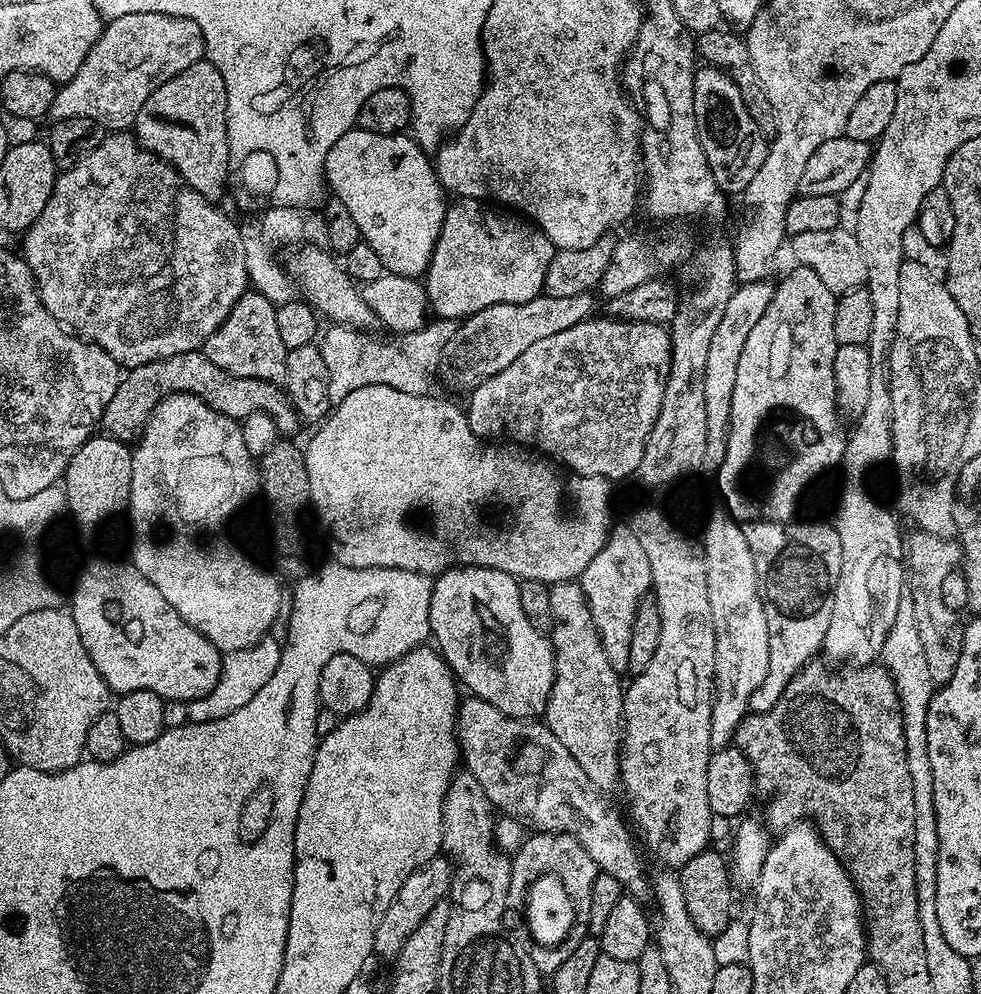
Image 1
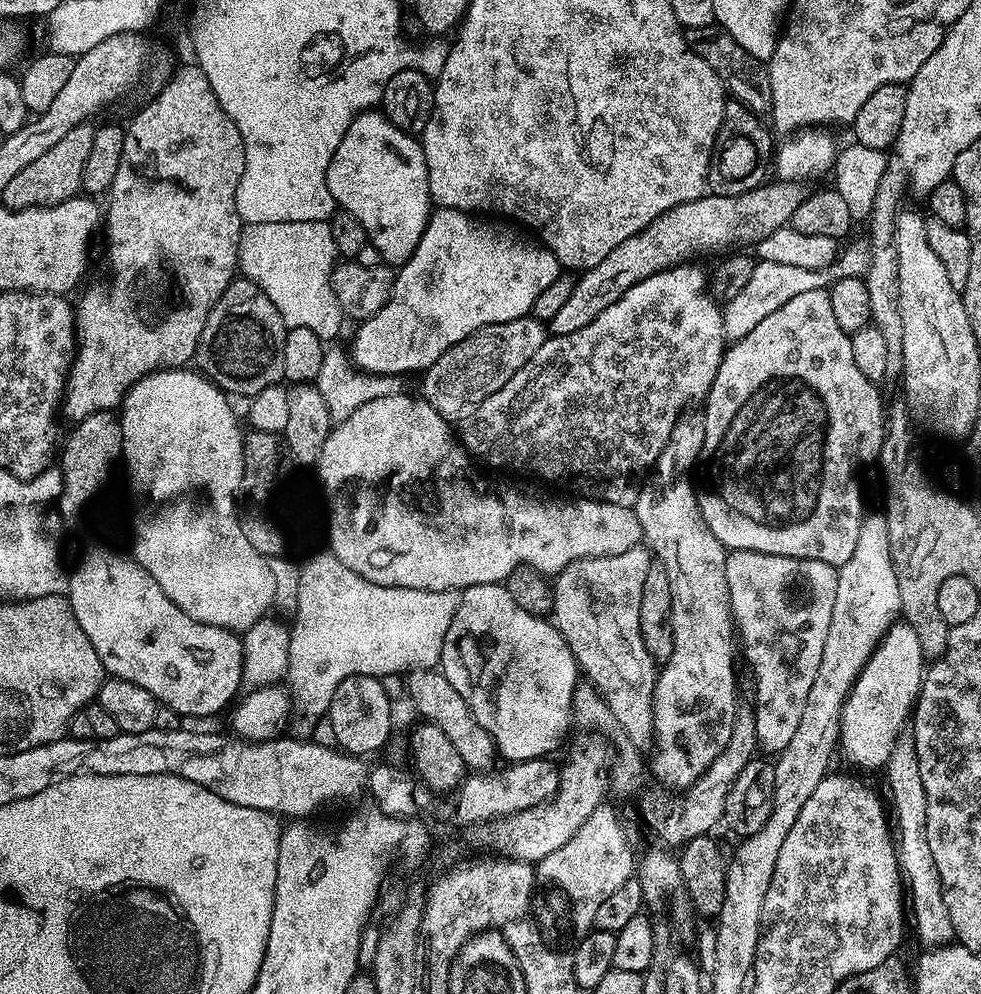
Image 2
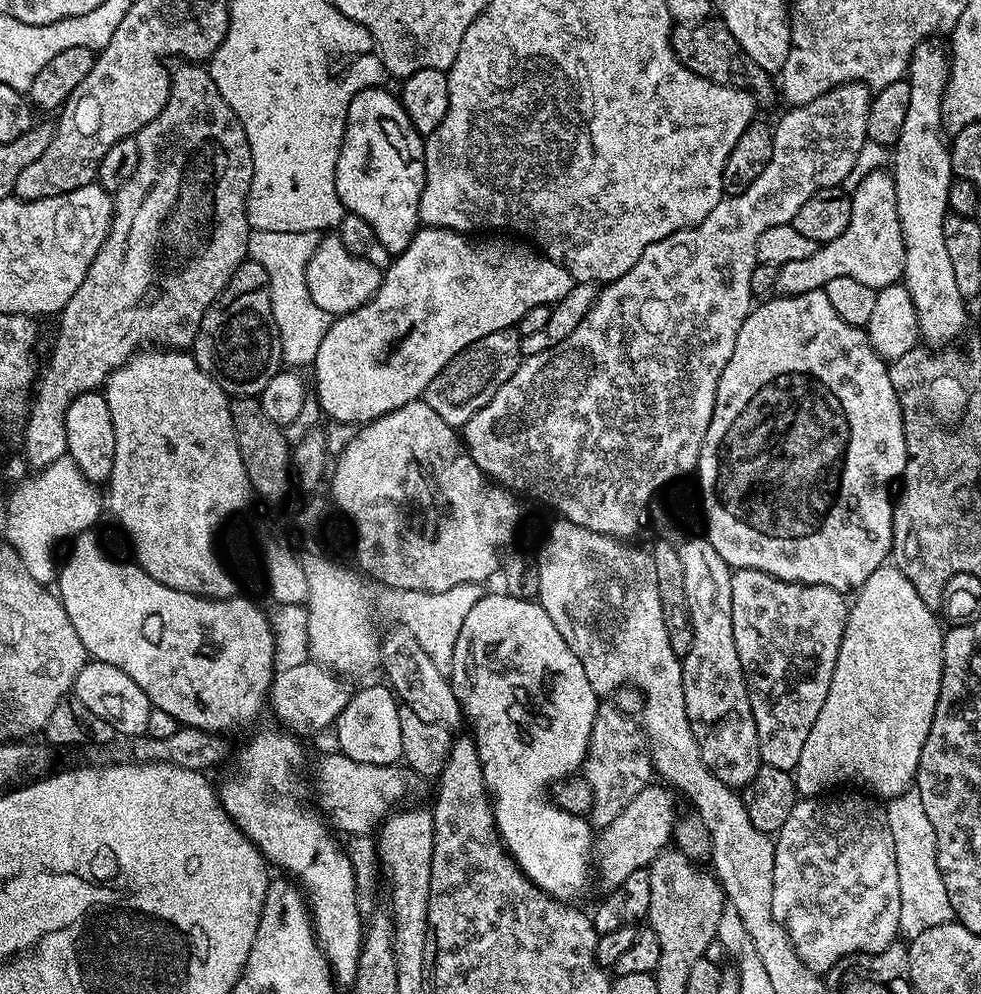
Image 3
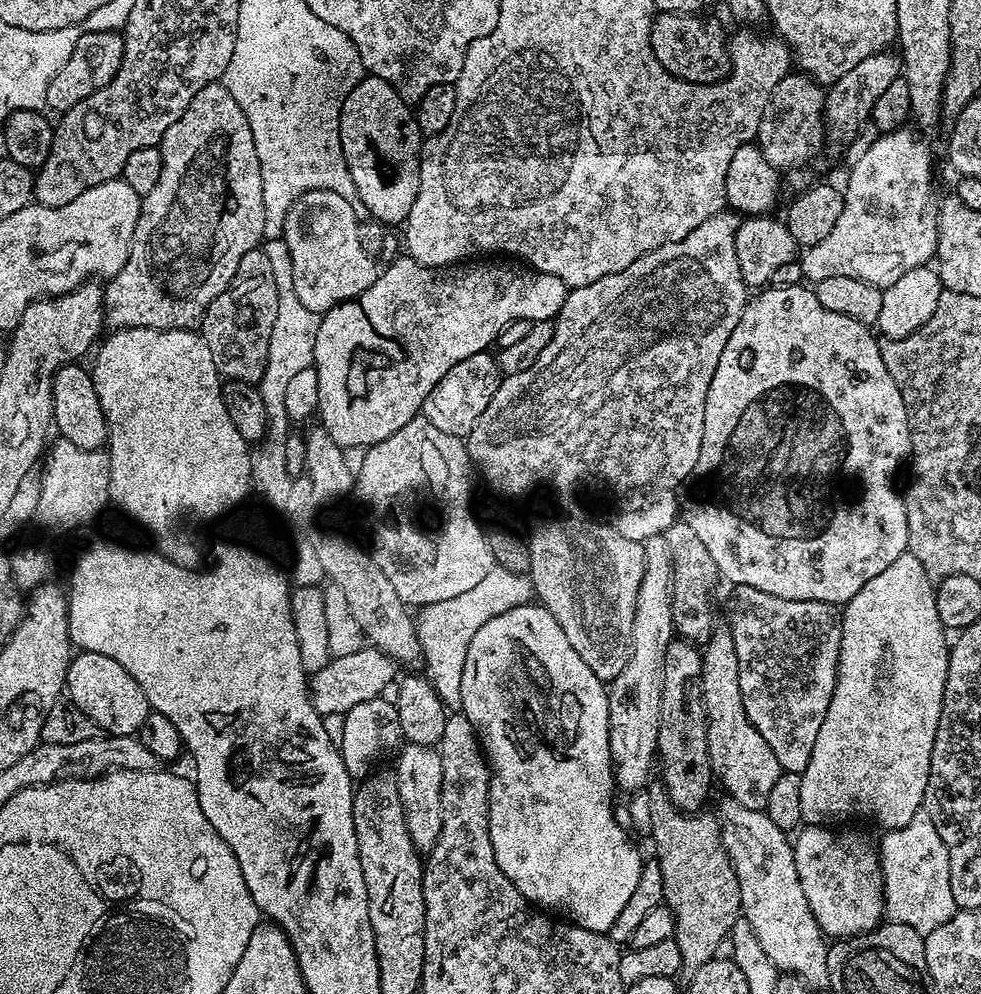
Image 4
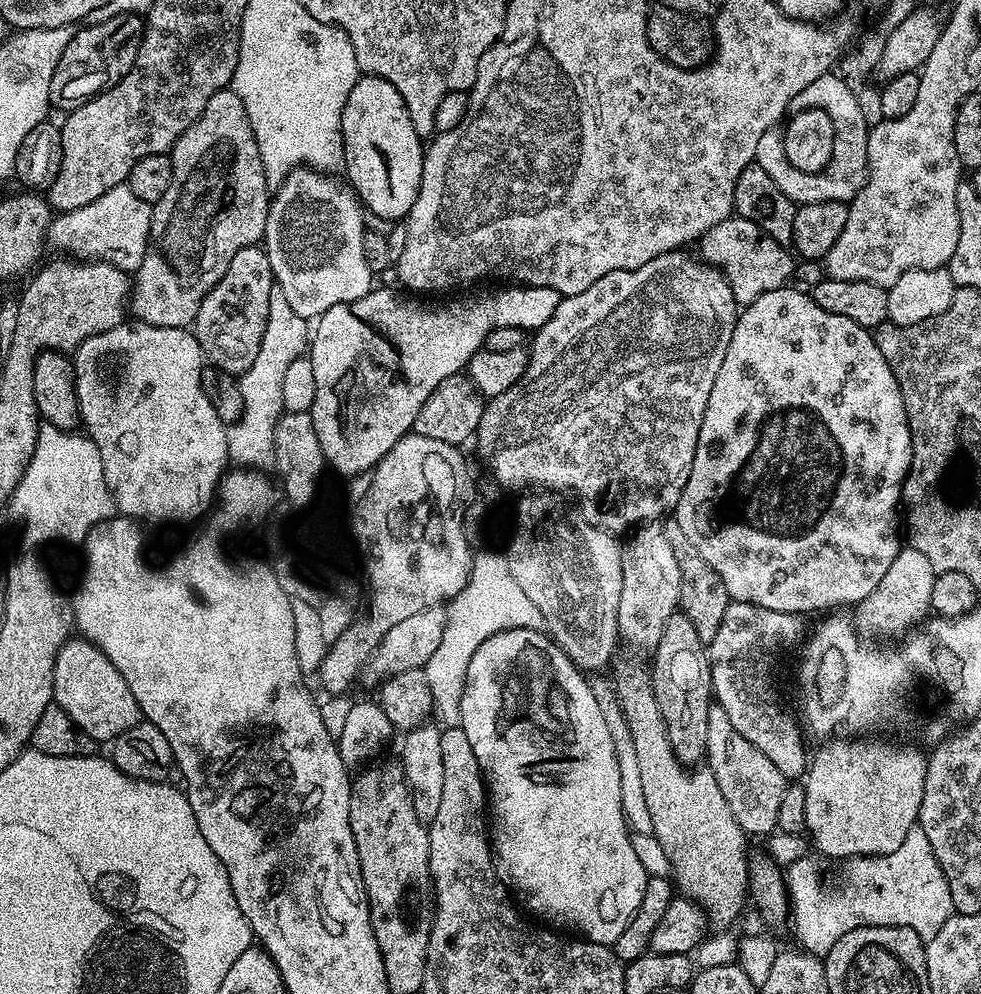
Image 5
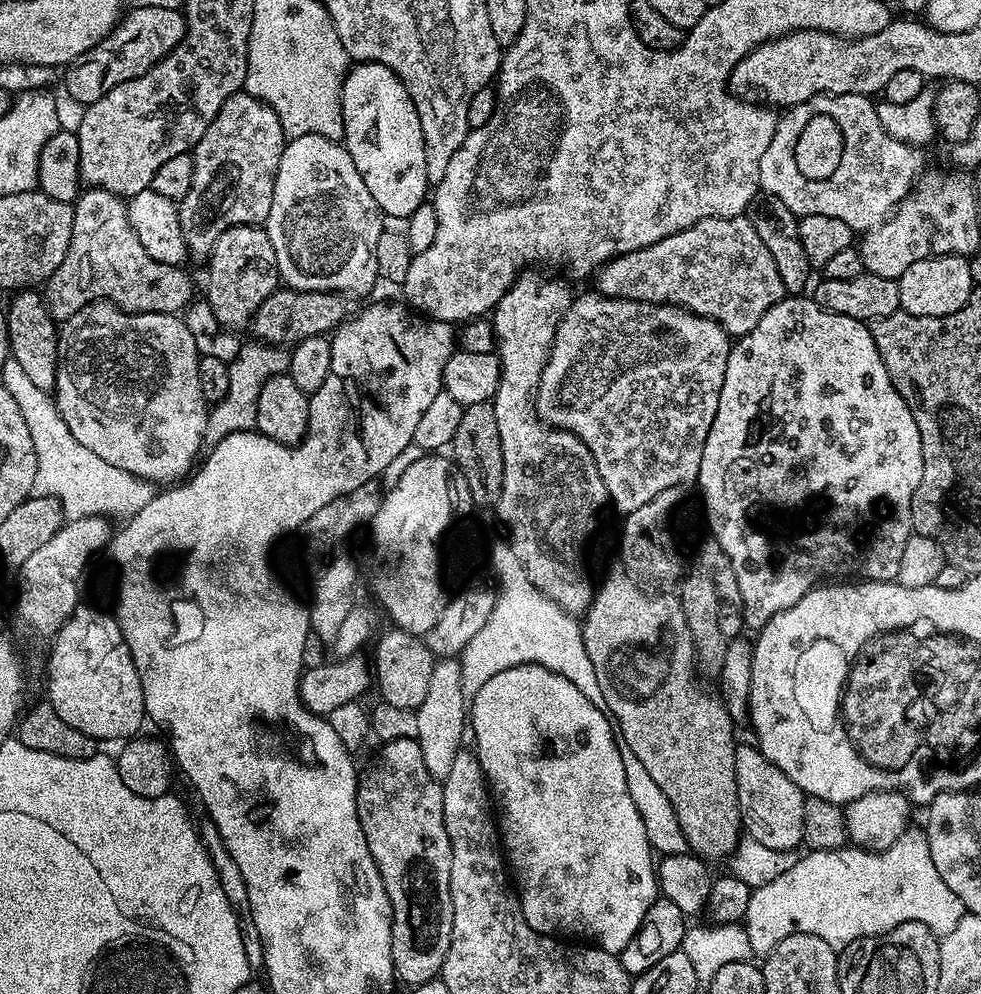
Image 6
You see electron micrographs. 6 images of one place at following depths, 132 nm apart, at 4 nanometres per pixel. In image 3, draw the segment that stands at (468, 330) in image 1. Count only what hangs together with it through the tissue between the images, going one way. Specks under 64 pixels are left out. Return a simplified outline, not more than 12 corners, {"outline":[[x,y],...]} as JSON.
{"outline":[[516,330],[463,348],[426,386],[424,403],[463,426],[518,370]]}

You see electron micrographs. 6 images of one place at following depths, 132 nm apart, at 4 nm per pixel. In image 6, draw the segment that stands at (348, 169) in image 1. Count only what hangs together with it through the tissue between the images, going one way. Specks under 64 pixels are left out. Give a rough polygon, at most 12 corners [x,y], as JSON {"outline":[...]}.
{"outline":[[386,66],[344,77],[342,143],[385,217],[425,203],[422,122]]}

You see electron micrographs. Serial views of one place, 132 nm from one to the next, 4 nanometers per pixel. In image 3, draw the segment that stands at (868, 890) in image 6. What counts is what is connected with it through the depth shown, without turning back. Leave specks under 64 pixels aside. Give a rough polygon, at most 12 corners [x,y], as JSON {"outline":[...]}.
{"outline":[[915,790],[887,801],[900,931],[953,923],[934,826]]}

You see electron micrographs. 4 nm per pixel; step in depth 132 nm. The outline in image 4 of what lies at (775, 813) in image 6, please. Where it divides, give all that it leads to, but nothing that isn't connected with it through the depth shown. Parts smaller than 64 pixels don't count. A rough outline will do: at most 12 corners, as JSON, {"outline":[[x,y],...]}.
{"outline":[[731,631],[702,648],[712,775],[750,810],[782,771],[746,714]]}

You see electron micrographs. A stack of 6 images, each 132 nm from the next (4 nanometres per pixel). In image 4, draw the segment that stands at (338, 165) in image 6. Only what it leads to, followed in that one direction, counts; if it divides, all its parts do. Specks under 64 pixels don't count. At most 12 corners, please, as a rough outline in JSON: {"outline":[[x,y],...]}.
{"outline":[[313,192],[286,243],[298,300],[323,314],[378,264],[349,197]]}

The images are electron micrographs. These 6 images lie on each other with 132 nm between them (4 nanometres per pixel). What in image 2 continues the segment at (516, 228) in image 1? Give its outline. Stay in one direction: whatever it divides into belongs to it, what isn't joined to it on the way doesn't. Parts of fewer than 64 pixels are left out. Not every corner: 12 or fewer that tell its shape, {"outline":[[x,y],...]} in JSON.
{"outline":[[437,207],[360,324],[379,374],[529,315],[549,248]]}

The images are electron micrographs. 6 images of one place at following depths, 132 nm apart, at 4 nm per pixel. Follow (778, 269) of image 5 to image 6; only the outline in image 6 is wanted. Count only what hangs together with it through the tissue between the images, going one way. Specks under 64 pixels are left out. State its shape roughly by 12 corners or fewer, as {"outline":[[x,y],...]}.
{"outline":[[747,215],[616,256],[595,291],[754,330],[786,295]]}

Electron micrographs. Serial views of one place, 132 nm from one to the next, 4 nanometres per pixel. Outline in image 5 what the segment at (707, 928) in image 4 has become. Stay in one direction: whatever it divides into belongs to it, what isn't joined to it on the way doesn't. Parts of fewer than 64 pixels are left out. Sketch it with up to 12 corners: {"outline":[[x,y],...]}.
{"outline":[[645,661],[610,679],[679,895],[728,928],[746,833],[714,774],[674,754]]}

